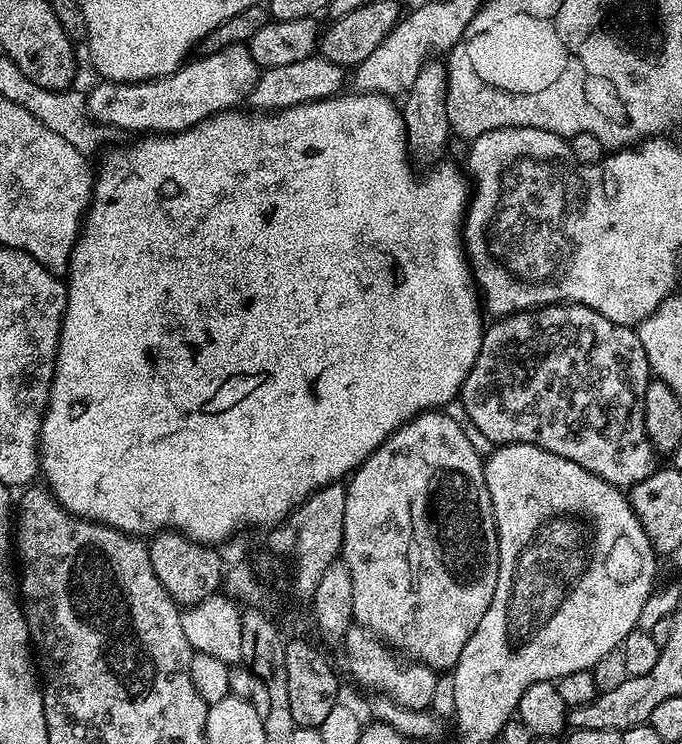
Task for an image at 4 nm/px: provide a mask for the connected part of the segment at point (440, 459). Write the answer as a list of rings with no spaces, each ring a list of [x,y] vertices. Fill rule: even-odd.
[[[444,410],[422,412],[408,424],[403,424],[370,458],[360,464],[352,473],[346,484],[346,518],[344,519],[344,546],[342,549],[344,565],[350,570],[350,583],[354,586],[354,610],[352,619],[359,627],[371,632],[378,640],[384,641],[389,648],[403,654],[413,662],[425,664],[428,668],[443,670],[455,669],[462,658],[462,650],[466,642],[470,642],[470,634],[478,630],[478,622],[482,622],[482,614],[490,606],[494,598],[494,586],[498,586],[498,534],[496,519],[490,502],[490,490],[484,477],[484,460],[470,444],[462,427],[454,422]]]

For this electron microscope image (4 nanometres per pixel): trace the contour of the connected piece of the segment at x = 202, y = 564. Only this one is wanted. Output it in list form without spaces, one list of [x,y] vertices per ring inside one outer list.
[[[165,530],[157,533],[147,541],[148,553],[150,554],[150,566],[154,566],[155,577],[172,596],[172,600],[181,607],[192,607],[205,598],[215,595],[223,585],[224,565],[215,547],[202,545],[175,530]]]

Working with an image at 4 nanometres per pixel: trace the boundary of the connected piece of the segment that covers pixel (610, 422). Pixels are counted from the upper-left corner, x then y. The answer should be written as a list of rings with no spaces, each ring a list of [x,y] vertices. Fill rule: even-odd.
[[[549,304],[546,308],[516,312],[512,316],[497,319],[485,327],[482,346],[478,350],[478,358],[466,378],[464,387],[460,389],[458,399],[464,404],[470,420],[474,422],[482,434],[486,434],[487,438],[492,440],[494,445],[537,444],[539,448],[550,454],[558,454],[570,462],[578,462],[578,466],[582,466],[582,470],[590,470],[590,474],[610,482],[614,487],[628,490],[633,485],[642,482],[658,468],[657,453],[644,429],[642,396],[638,388],[632,385],[632,379],[636,376],[636,368],[647,369],[648,359],[639,335],[629,325],[610,322],[610,318],[602,318],[602,314],[581,304]]]

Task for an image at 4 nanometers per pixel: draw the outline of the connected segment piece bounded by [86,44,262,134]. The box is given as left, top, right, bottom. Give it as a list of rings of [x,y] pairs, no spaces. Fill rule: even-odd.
[[[231,44],[209,56],[201,55],[200,60],[189,59],[177,72],[163,76],[157,80],[143,80],[137,84],[97,83],[97,88],[87,93],[88,115],[101,126],[113,130],[121,128],[124,132],[140,132],[136,134],[171,134],[192,128],[207,116],[215,116],[217,112],[226,112],[237,107],[236,104],[247,101],[254,90],[256,80],[262,69],[254,62],[247,44]]]

